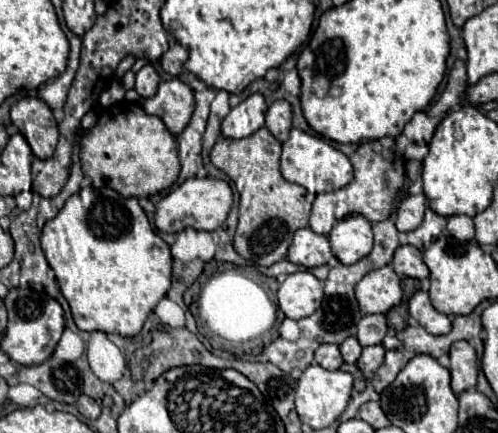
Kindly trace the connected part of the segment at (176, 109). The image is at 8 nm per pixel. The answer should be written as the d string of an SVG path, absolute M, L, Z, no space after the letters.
M179 79L161 81L157 93L145 99L143 109L149 115L157 115L173 135L179 135L187 127L195 109L193 91Z

